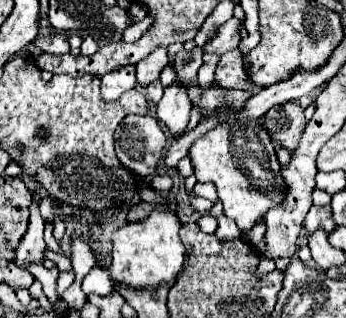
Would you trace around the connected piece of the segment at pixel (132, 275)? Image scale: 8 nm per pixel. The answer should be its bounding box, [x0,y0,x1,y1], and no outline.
[83,208,185,296]

